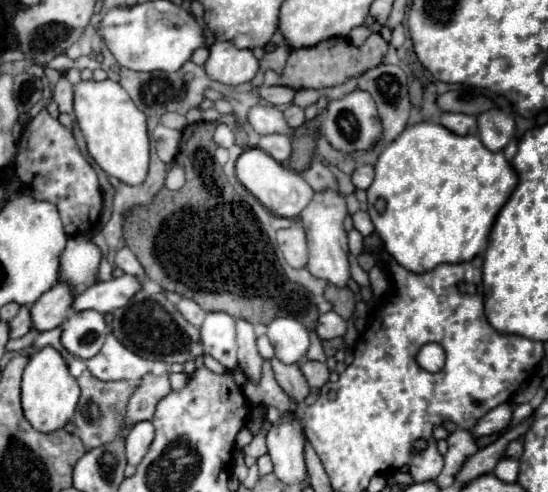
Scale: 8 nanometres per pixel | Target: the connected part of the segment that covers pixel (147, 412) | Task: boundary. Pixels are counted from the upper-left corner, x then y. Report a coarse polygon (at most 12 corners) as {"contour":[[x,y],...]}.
{"contour":[[144,376],[128,400],[126,424],[152,420],[170,392],[168,376]]}

